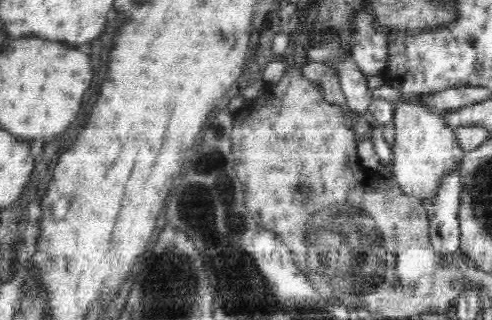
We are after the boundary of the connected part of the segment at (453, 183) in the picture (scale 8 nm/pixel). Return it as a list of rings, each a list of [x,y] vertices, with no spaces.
[[[456,170],[440,182],[438,194],[434,198],[420,201],[427,210],[432,246],[443,258],[460,253],[460,193],[460,171]]]

